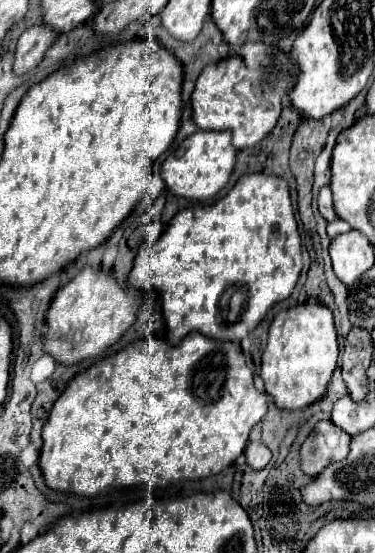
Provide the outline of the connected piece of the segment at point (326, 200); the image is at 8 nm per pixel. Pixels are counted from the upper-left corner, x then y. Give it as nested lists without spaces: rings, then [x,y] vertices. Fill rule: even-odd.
[[[324,187],[324,189],[320,191],[318,211],[320,211],[320,215],[322,215],[328,223],[332,223],[332,221],[338,219],[338,215],[334,213],[334,207],[332,207],[332,191],[330,191],[330,187]]]

